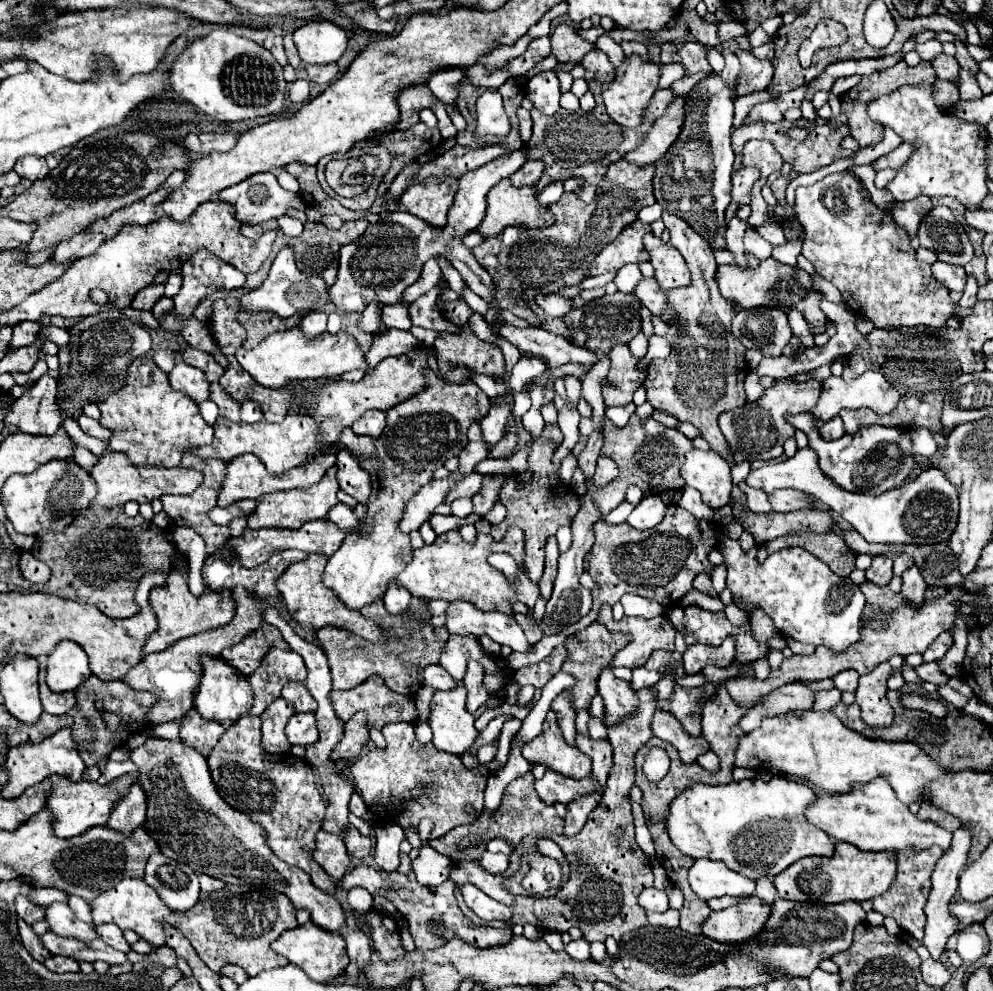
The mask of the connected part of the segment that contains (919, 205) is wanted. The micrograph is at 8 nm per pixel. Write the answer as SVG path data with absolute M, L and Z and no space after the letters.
M919 196L915 200L909 200L909 202L901 202L901 204L895 204L893 210L891 210L891 216L895 220L895 224L899 228L903 228L907 232L907 236L915 236L917 228L919 228L919 222L923 218L923 214L927 214L931 210L931 200L927 196Z

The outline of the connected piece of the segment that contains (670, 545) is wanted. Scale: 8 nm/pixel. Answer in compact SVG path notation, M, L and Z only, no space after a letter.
M669 504L665 518L651 530L635 530L629 524L615 524L607 526L603 520L593 528L595 544L591 552L587 552L587 572L597 578L601 584L599 590L593 590L593 608L589 616L581 618L577 624L566 626L559 634L543 636L527 653L512 652L508 658L509 666L517 671L532 663L540 662L551 654L559 645L575 632L587 628L599 612L603 602L617 604L625 592L657 600L663 606L673 606L683 598L691 588L697 574L713 574L713 564L707 560L707 554L719 546L717 528L713 528L707 520L697 520L685 508L677 504Z

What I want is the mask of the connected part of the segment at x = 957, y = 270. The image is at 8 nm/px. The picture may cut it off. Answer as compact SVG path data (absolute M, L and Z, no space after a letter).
M935 262L935 266L931 266L935 280L939 280L943 286L947 286L949 290L957 290L961 292L965 288L965 270L961 266L951 266L945 262Z

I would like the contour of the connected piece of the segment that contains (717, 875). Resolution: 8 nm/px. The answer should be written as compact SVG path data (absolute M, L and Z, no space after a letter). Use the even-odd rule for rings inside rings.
M707 858L697 860L689 868L689 884L703 900L722 896L741 897L755 894L755 881L727 868L723 862ZM731 886L731 890L729 890Z

